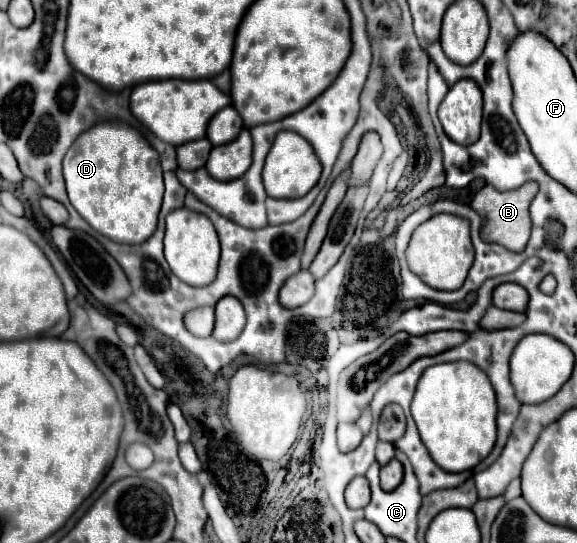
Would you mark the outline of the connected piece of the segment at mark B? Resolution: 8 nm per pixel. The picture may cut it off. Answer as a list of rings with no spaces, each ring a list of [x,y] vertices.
[[[525,182],[521,188],[509,192],[499,192],[493,186],[483,186],[471,200],[471,208],[481,216],[481,240],[499,244],[511,252],[521,252],[531,234],[529,204],[537,194],[537,188],[539,186],[535,182]]]

